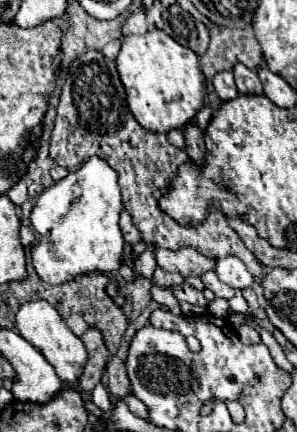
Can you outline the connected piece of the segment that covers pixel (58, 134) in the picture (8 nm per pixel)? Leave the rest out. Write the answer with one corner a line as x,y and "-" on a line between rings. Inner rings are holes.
88,50
72,60
66,82
62,86
50,140
50,156
60,166
74,172
94,154
98,154
118,172
124,208
132,214
134,224
140,228
142,238
148,244
170,250
194,246
204,256
216,260
224,256
238,256
254,276
264,272
252,252
246,250
238,234
226,224
226,218
218,212
218,208
210,208
206,220
198,226
178,224
172,216
166,216
166,212
158,208
158,200
166,194
166,190
172,188
172,180
178,174
178,168
190,162
190,158
186,150
172,146
166,134
148,132
134,120
126,104
126,92
118,76
116,62
110,58
104,60
104,54
98,50

